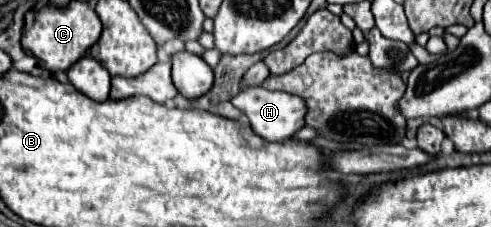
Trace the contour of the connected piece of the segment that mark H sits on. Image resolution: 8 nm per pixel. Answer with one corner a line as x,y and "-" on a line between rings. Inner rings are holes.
265,88
243,90
231,100
231,104
243,112
251,130
269,142
283,142
283,140
291,138
299,128
303,128
303,116
307,112
305,102
299,96
285,94
285,92
271,92

